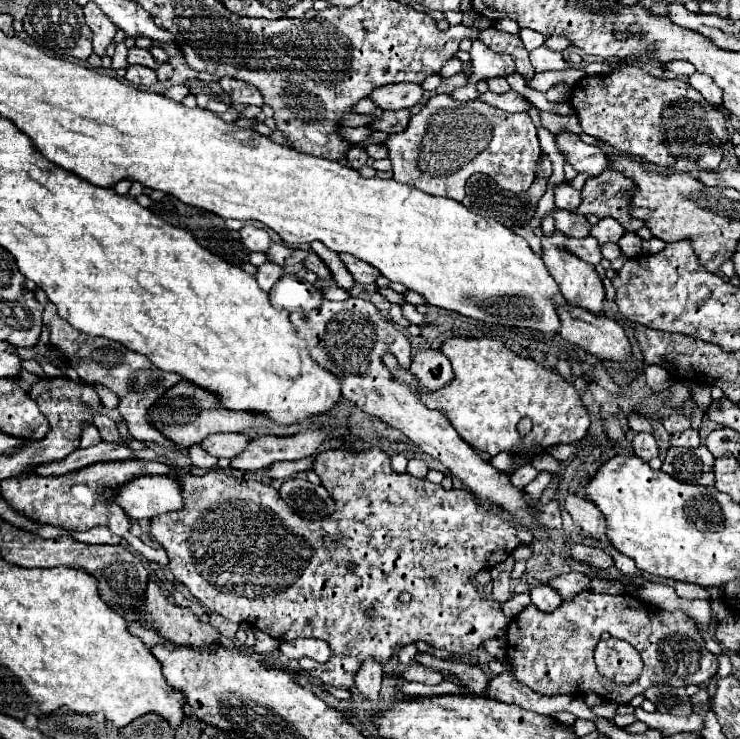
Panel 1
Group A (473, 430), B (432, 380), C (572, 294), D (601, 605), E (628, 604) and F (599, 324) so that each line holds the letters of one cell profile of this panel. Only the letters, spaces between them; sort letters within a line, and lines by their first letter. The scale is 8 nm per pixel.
A
B
C
D E
F

